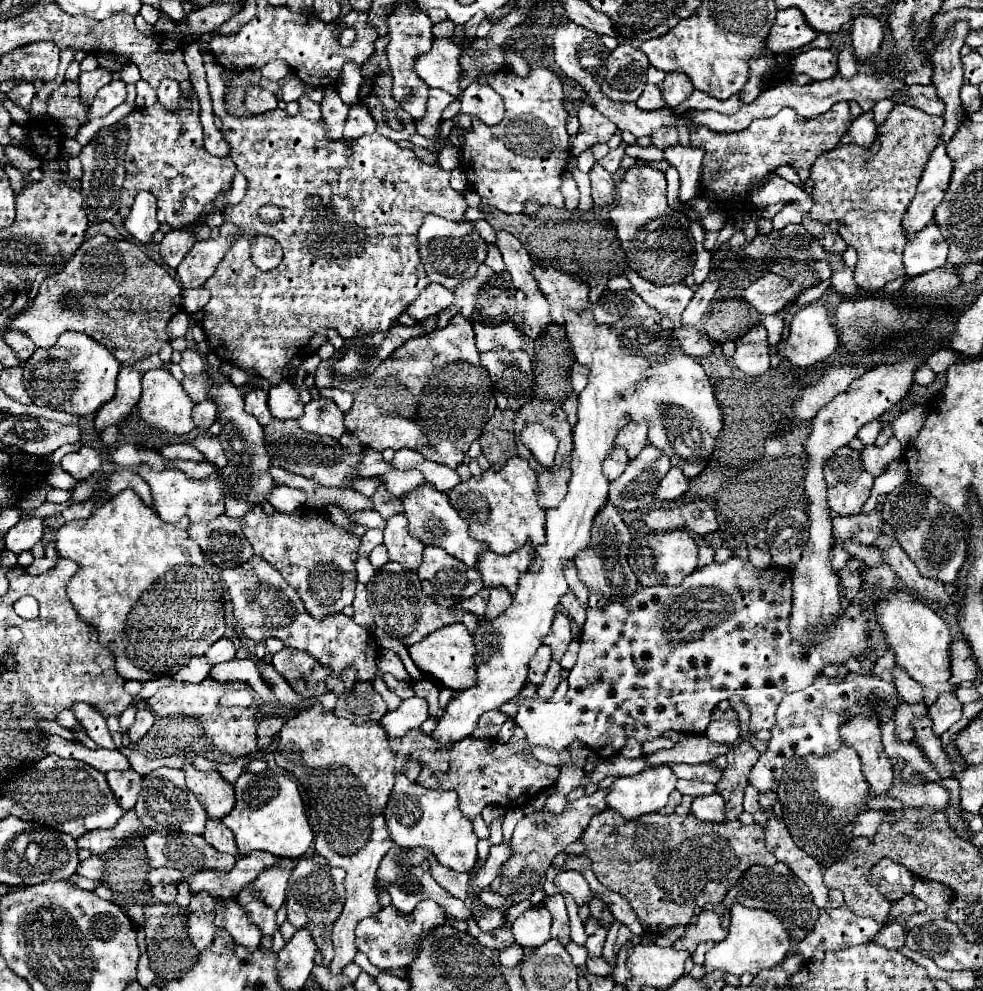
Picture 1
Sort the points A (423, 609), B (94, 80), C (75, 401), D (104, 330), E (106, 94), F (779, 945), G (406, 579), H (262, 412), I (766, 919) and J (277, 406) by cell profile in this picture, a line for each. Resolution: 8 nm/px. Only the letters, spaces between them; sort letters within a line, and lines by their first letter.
A G
B
C
D
E
F I
H
J

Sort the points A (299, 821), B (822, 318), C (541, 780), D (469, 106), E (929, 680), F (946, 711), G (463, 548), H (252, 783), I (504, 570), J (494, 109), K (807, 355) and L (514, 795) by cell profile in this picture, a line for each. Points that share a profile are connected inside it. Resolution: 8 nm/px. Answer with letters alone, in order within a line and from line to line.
A H
B K
C L
D J
E
F
G
I

